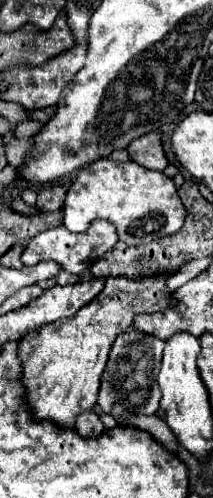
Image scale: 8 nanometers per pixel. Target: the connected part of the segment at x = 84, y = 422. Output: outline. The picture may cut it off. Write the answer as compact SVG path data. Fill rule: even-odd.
M86 411L76 417L76 431L80 437L100 437L104 433L104 425L94 411Z

